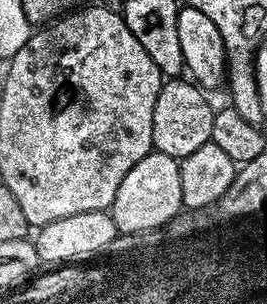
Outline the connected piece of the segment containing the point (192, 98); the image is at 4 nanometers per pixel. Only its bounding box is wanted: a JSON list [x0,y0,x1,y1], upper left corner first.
[152,78,215,161]

